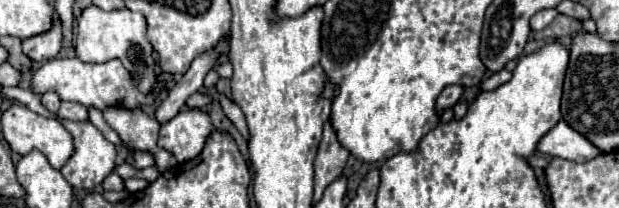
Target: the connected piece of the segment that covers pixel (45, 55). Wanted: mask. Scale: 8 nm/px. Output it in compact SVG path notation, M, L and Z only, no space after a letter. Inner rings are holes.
M54 16L54 22L52 22L50 30L46 30L46 32L42 32L38 36L26 38L22 42L22 48L34 62L48 62L48 60L56 58L60 48L62 48L62 24L60 24L60 18Z

